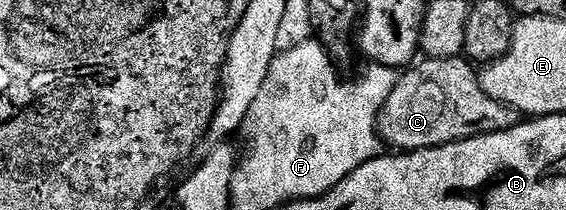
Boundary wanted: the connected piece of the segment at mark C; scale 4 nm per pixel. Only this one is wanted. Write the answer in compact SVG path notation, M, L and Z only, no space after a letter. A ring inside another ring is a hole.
M459 56L448 60L423 58L400 75L393 94L379 111L379 139L384 145L392 144L395 150L436 148L482 132L509 130L520 123L521 114L516 108L485 94L472 61Z

